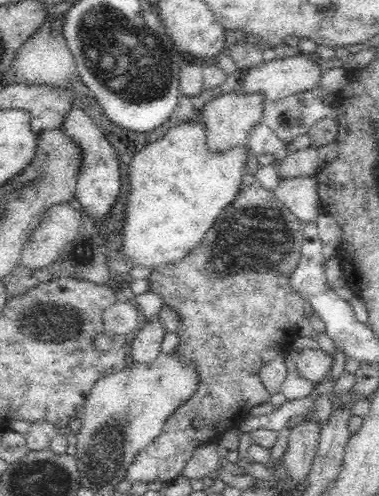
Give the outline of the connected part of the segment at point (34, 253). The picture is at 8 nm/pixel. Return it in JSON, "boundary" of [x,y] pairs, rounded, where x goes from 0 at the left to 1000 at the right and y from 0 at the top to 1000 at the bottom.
{"boundary":[[[182,409],[135,415],[113,429],[103,456],[87,462],[77,484],[61,500],[53,526],[82,542],[113,542],[145,528],[166,512],[166,504],[182,488],[198,484],[203,468],[214,464],[211,427]]]}

